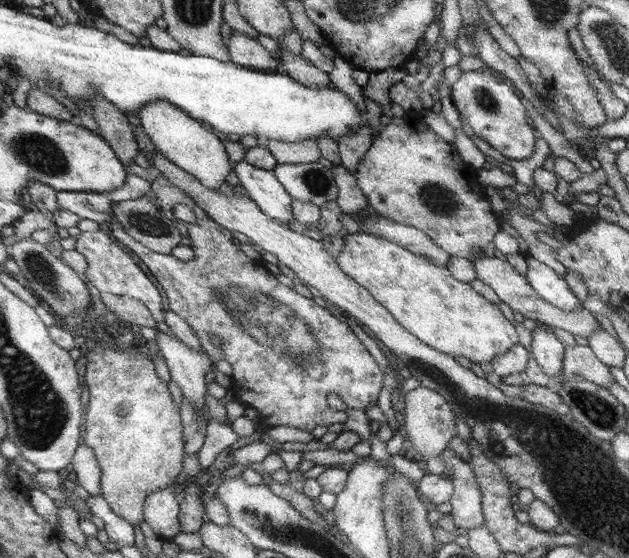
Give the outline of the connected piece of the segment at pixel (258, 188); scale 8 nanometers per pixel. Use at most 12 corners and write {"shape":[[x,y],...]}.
{"shape":[[244,159],[235,172],[249,198],[282,224],[294,221],[292,196],[272,170]]}

